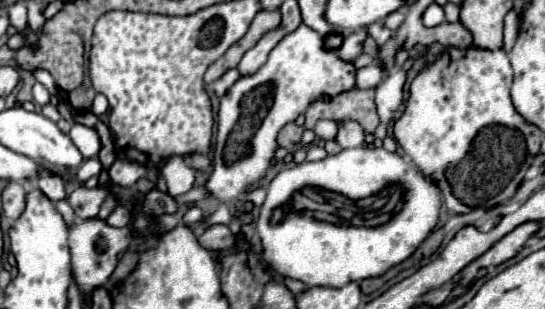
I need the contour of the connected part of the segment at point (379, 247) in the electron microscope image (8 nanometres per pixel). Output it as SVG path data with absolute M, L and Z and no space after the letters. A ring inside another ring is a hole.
M360 146L326 156L320 162L302 162L294 168L278 172L268 186L268 196L260 208L256 232L262 238L264 262L274 272L286 278L300 280L308 288L342 288L348 282L378 278L392 266L404 262L434 230L440 220L440 208L442 196L438 184L422 176L412 162L406 162L396 152L388 152L384 148ZM348 200L352 200L354 204L358 200L364 200L364 216L360 218L360 222L356 218L334 220L334 216L344 216L344 212L348 210Z

